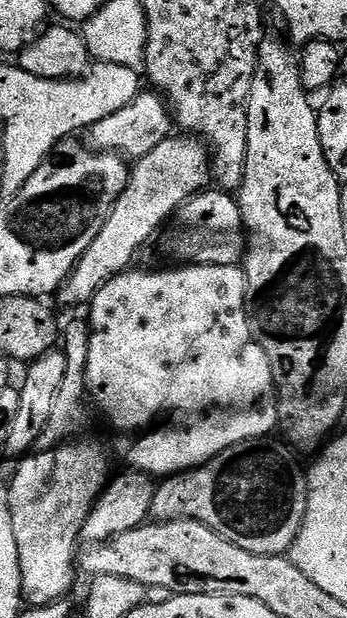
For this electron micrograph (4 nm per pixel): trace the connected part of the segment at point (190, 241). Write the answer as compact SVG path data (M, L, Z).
M207 189L191 197L174 216L169 231L170 251L178 258L175 260L183 264L237 267L246 258L246 232L242 225L242 214L237 198L226 190Z

